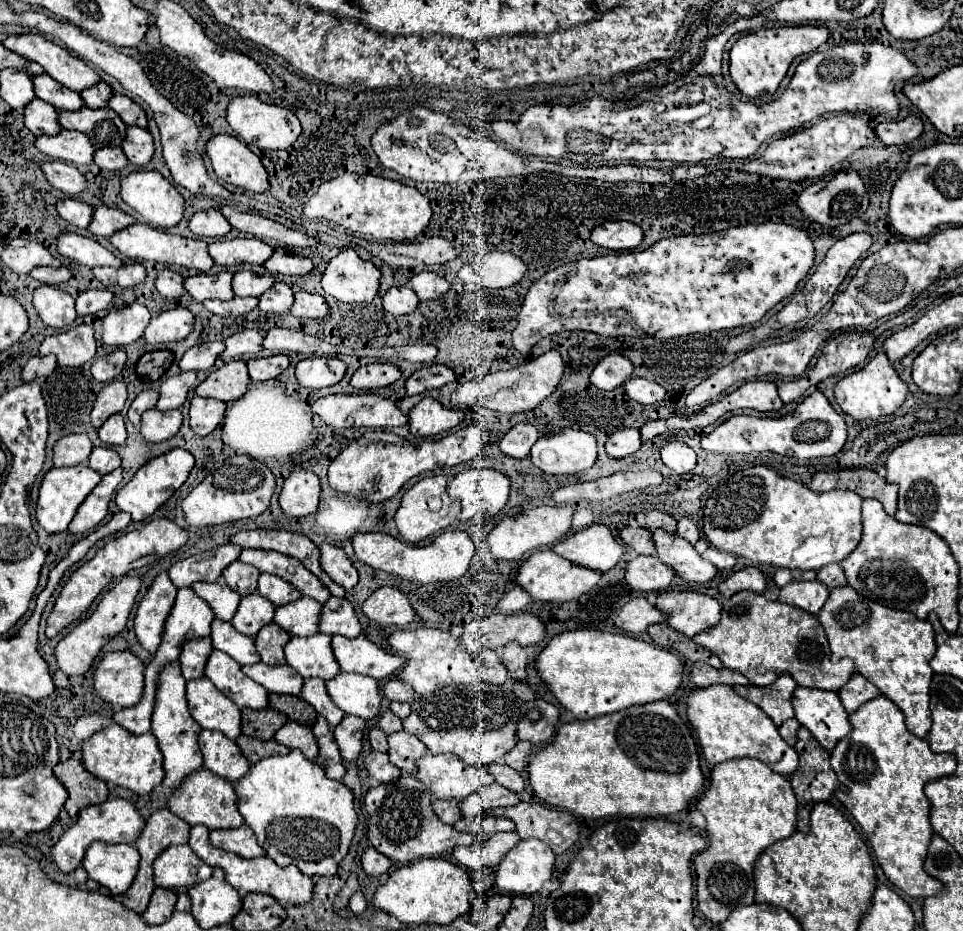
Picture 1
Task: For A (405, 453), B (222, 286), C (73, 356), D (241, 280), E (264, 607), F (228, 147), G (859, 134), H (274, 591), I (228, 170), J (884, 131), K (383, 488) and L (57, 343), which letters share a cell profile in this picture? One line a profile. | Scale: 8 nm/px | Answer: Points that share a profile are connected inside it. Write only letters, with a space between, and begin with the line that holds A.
A K
B
C L
D
E
F I
G
H
J

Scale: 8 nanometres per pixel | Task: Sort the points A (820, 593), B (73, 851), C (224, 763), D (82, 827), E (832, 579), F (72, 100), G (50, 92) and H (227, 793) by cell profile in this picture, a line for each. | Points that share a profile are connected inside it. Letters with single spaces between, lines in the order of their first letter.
A
B D
C
E
F G
H

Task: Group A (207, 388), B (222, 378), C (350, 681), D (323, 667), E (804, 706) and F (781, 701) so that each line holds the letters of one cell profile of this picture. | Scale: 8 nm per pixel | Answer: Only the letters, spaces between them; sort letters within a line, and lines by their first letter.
A B
C
D
E
F

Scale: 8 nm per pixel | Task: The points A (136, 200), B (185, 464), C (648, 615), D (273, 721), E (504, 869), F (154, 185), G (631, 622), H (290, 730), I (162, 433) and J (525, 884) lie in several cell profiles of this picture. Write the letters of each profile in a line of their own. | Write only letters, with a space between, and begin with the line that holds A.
A F
B
C G
D
E J
H
I

